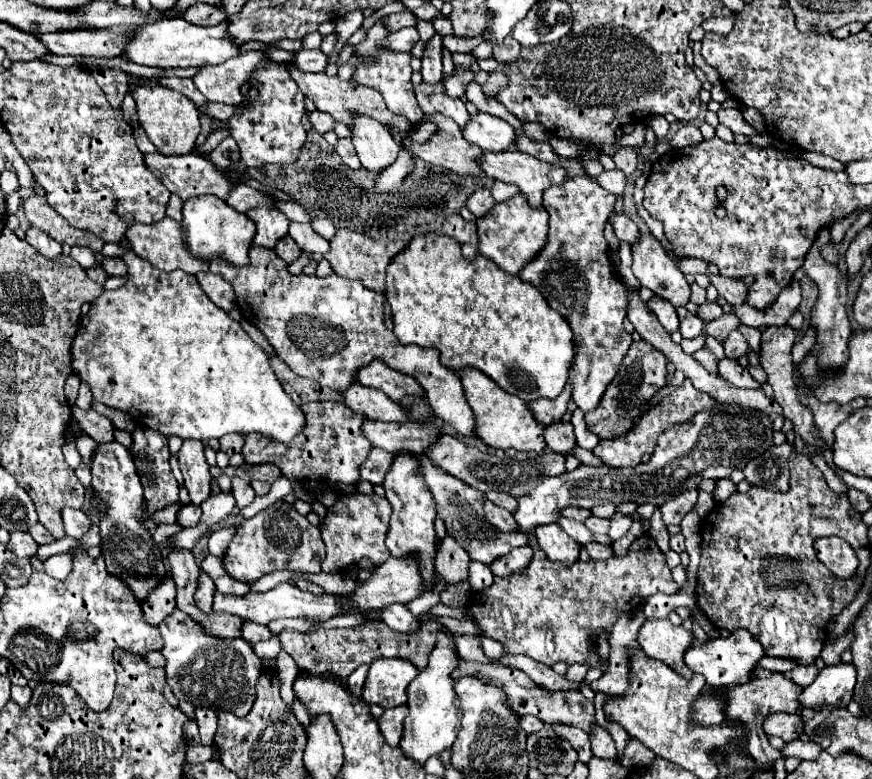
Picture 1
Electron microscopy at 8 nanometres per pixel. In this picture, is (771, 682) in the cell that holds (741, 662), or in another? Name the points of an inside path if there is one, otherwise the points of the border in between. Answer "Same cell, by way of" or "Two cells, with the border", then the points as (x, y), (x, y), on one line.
Two cells, with the border (719, 689), (747, 683), (749, 679), (753, 678), (754, 670), (756, 669), (757, 665)

